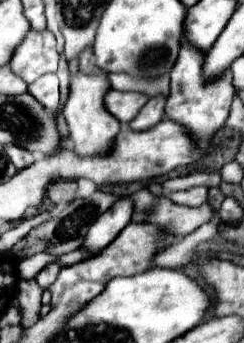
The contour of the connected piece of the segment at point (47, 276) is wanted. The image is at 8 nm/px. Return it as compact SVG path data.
M49 263L39 275L37 275L37 283L41 283L41 287L43 289L47 289L47 285L49 283L53 283L55 279L57 279L57 275L59 275L59 271L61 271L61 263Z

